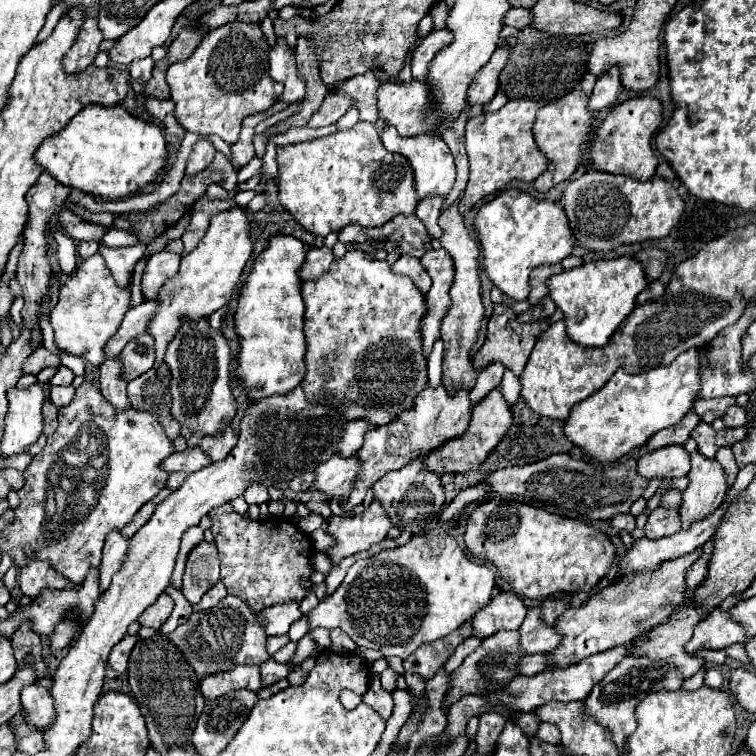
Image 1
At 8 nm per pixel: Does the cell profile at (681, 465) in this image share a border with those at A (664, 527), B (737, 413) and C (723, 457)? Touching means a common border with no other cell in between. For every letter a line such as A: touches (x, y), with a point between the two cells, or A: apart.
A: apart
B: apart
C: apart

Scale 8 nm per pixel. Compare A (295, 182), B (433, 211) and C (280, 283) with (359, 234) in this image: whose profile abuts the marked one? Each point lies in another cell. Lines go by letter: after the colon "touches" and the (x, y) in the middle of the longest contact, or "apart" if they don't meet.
A: touches (378, 225)
B: touches (423, 225)
C: apart

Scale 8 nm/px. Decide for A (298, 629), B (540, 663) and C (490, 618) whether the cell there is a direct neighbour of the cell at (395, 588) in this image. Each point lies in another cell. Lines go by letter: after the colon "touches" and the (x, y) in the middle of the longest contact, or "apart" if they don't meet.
A: touches (308, 621)
B: apart
C: touches (481, 608)

